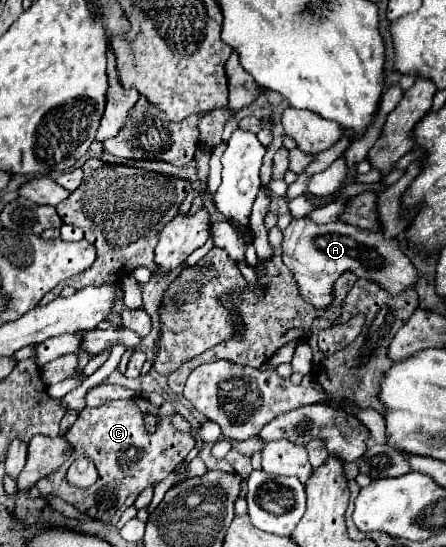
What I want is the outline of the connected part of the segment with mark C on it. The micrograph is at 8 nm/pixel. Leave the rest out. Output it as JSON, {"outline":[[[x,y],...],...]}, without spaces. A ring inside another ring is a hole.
{"outline":[[[134,397],[134,399],[126,399],[126,401],[120,401],[120,399],[110,401],[96,409],[86,407],[78,415],[76,423],[64,435],[64,439],[74,445],[74,455],[62,467],[58,467],[54,473],[50,473],[48,477],[44,477],[36,483],[40,493],[58,495],[64,501],[72,503],[78,511],[88,513],[92,519],[116,525],[118,519],[122,517],[122,513],[130,505],[134,505],[136,497],[146,487],[150,487],[150,485],[154,487],[160,481],[164,481],[174,471],[174,467],[180,461],[184,461],[186,455],[196,445],[192,433],[174,429],[174,425],[172,425],[172,417],[176,413],[174,403],[166,401],[162,407],[156,409],[156,413],[160,415],[160,427],[156,429],[154,435],[148,435],[144,429],[146,413],[152,413],[152,403],[142,397]],[[78,455],[90,457],[98,469],[98,481],[88,489],[72,487],[66,481],[66,471]]]}

